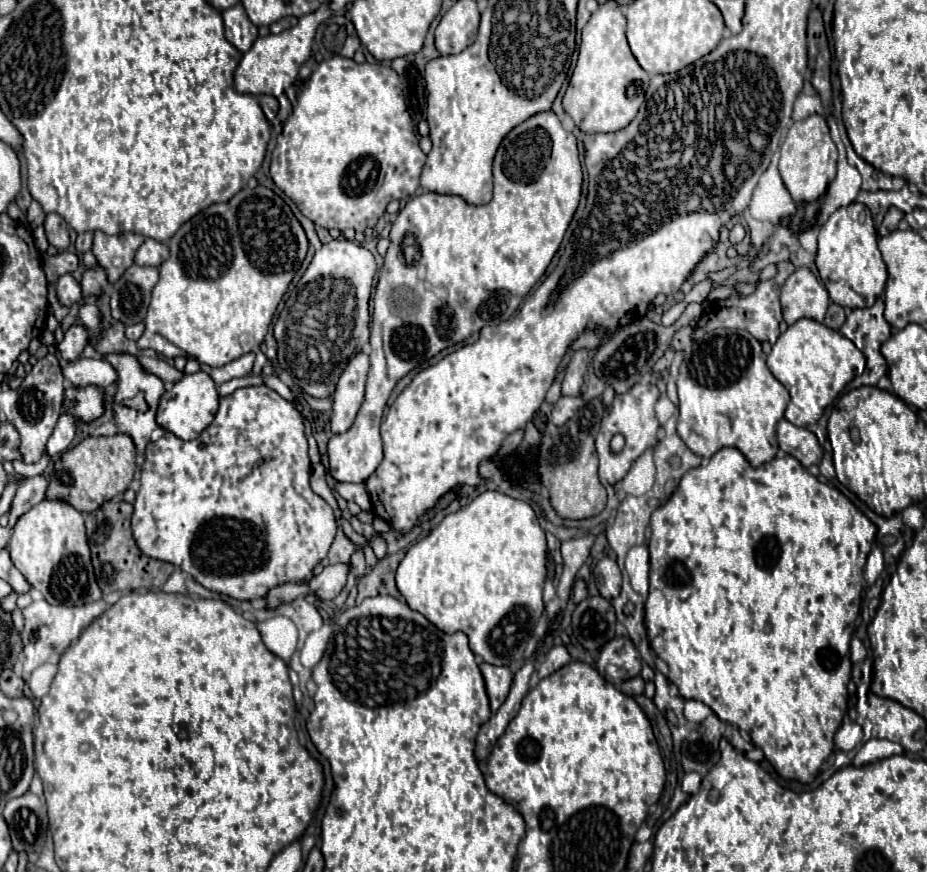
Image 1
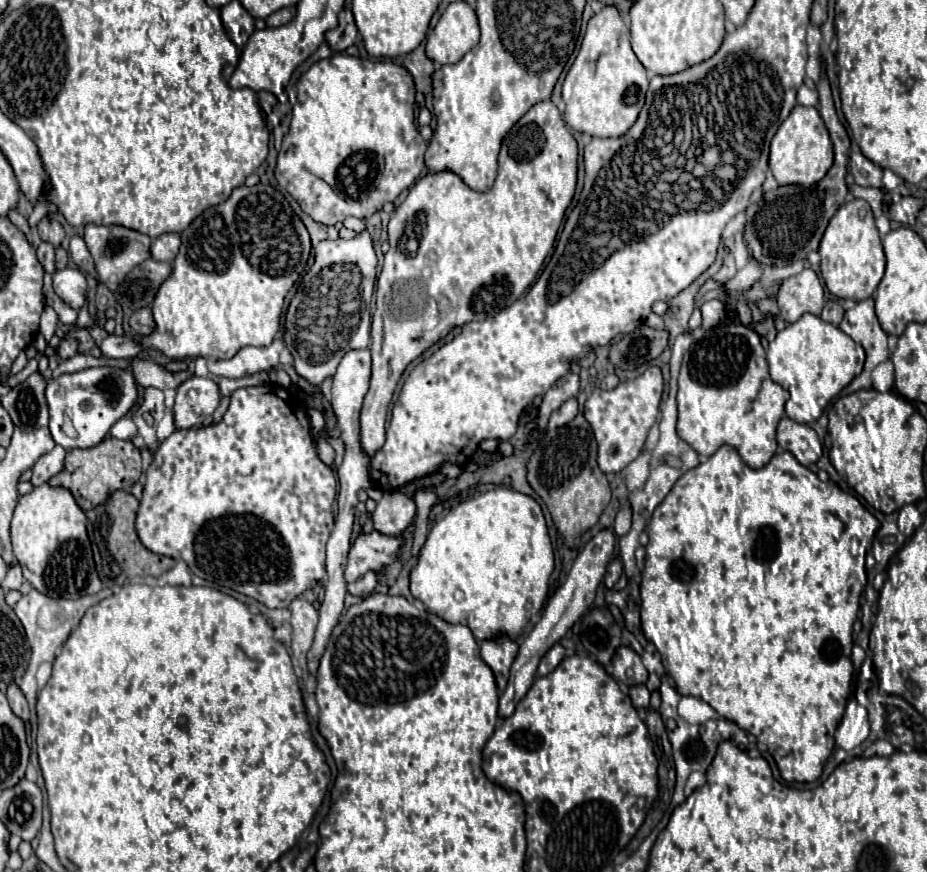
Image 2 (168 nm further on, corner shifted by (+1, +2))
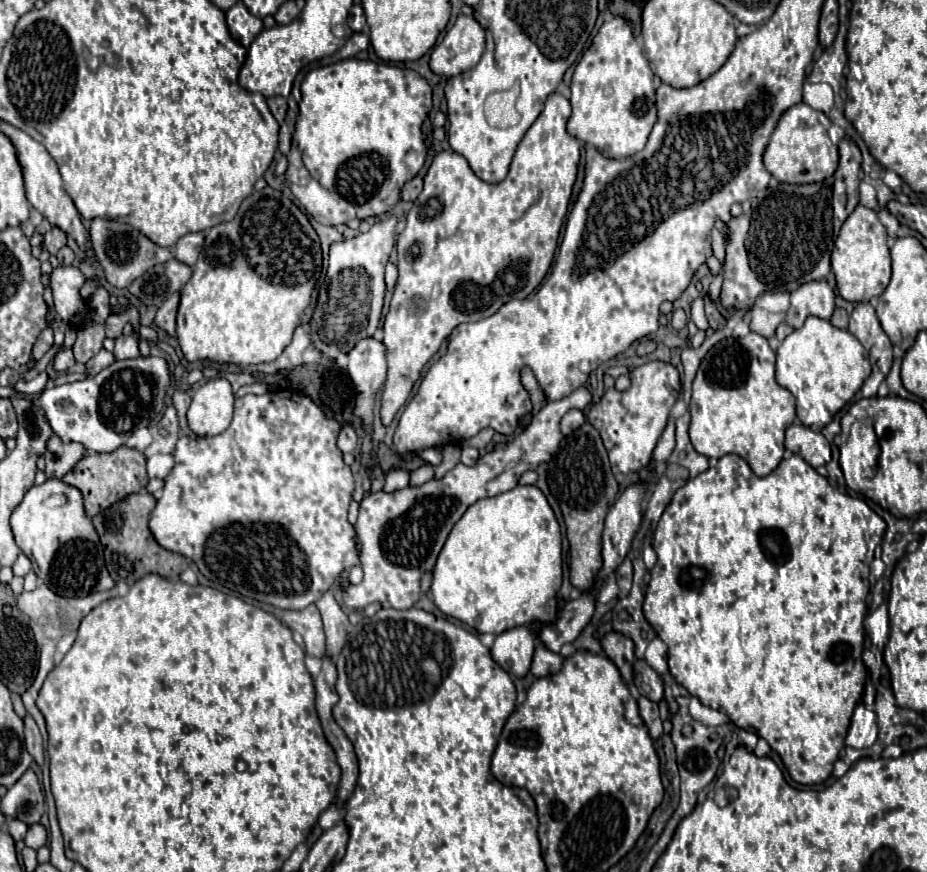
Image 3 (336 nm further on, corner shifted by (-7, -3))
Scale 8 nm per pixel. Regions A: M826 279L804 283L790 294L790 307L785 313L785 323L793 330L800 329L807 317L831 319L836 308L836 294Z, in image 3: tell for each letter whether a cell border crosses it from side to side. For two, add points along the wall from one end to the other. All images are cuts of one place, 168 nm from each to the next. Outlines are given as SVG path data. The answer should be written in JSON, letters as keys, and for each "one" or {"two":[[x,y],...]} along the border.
{"A":"one"}

